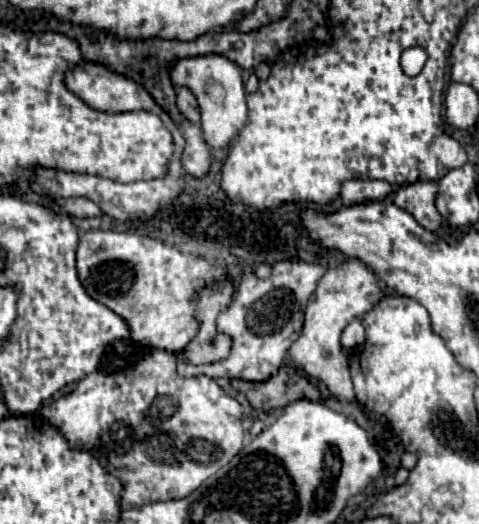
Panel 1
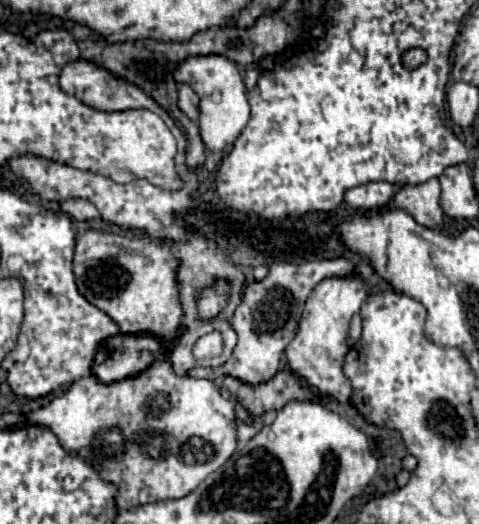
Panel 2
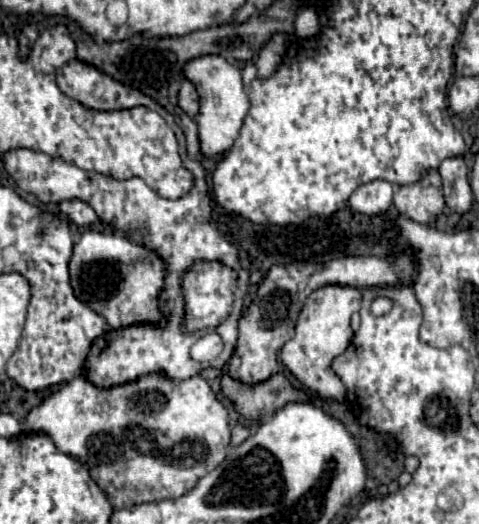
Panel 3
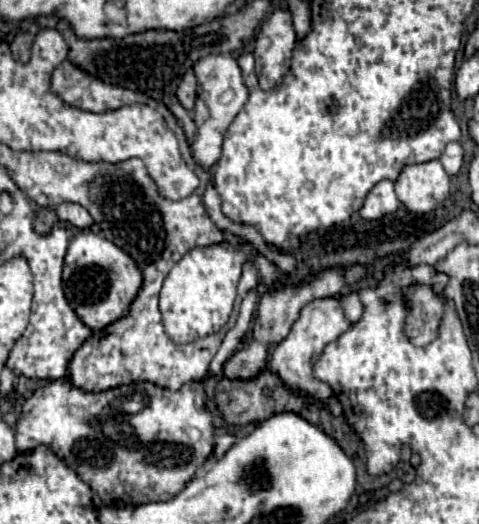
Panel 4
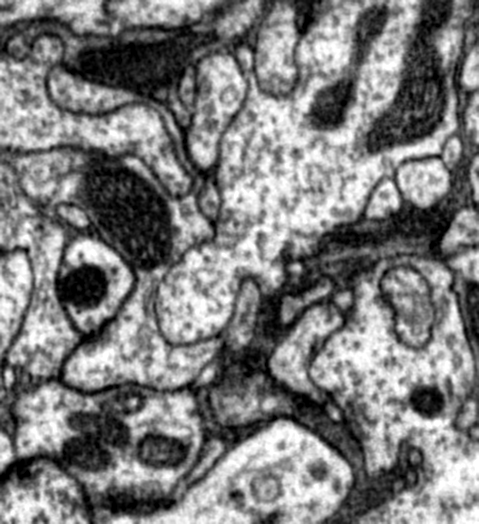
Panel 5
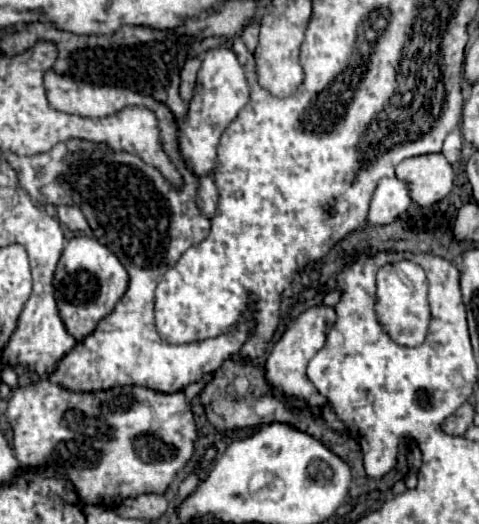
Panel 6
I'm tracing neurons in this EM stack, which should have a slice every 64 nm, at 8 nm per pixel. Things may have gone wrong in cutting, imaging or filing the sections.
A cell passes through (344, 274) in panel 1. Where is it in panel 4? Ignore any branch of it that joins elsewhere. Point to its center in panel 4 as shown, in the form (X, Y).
(322, 321)

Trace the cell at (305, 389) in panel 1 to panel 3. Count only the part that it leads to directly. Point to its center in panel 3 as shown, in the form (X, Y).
(251, 401)

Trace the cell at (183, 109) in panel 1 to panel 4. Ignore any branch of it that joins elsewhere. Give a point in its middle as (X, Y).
(187, 90)

